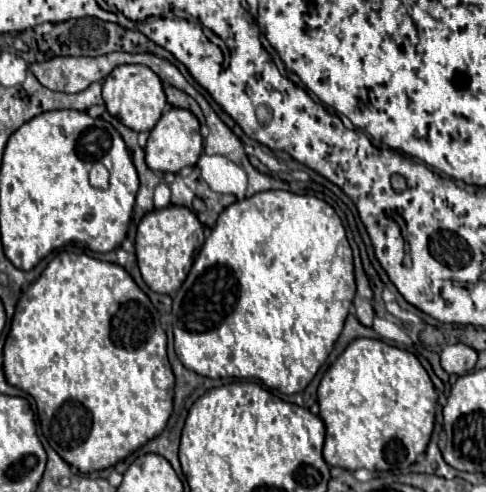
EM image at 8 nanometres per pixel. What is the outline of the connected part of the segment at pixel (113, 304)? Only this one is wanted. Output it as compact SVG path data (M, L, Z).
M60 251L54 255L54 259L48 263L48 267L42 271L42 275L22 293L16 313L10 325L10 333L6 337L4 345L4 373L6 381L14 387L20 387L22 391L30 393L38 407L38 419L44 437L52 445L52 449L68 463L78 467L82 473L100 471L114 467L118 461L126 459L130 453L134 453L138 447L142 447L148 439L156 437L168 423L168 417L172 413L172 397L174 397L174 373L166 357L166 333L160 325L160 313L152 305L152 301L146 297L146 293L134 283L130 273L122 269L116 263L100 261L94 257L88 257L84 253L72 253L72 251Z

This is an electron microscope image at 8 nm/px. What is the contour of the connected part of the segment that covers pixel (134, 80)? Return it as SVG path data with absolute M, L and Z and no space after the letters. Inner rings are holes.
M118 65L102 85L102 99L108 113L134 131L150 131L168 105L160 77L146 65Z

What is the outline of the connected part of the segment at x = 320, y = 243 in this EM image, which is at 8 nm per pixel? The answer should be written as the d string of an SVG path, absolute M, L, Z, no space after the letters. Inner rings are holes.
M260 191L252 195L250 199L240 199L234 201L230 207L226 207L216 225L212 235L206 239L202 245L186 281L182 287L174 293L174 303L172 303L172 327L174 327L174 347L178 359L184 363L186 369L196 371L198 375L204 377L236 377L236 379L258 379L262 381L268 389L276 389L280 393L298 393L302 391L318 373L326 357L330 355L336 339L342 333L344 321L348 317L348 309L352 305L352 299L356 295L356 279L354 279L354 259L352 259L352 249L346 237L346 229L336 215L336 211L322 199L314 195L296 195L292 191Z

